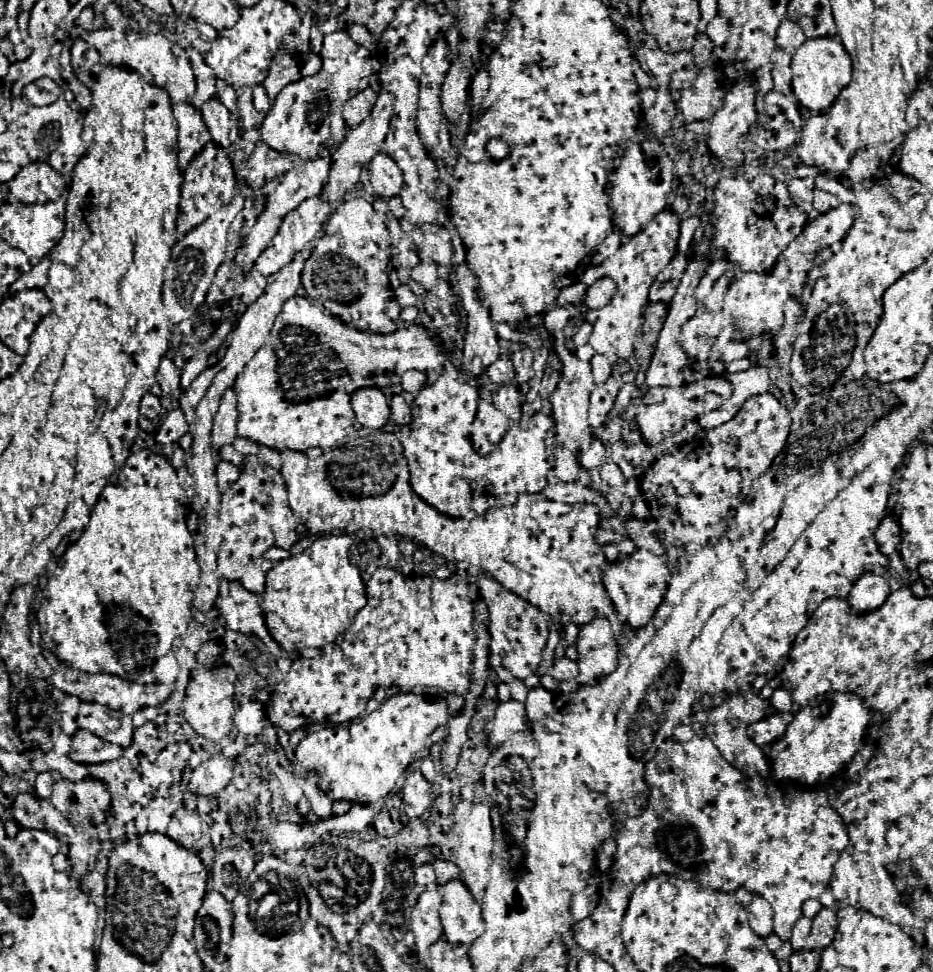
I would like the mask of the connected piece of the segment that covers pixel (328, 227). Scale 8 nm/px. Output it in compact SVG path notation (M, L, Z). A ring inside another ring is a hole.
M350 197L342 203L338 203L332 213L328 215L328 221L324 225L320 241L314 245L312 257L304 265L302 273L302 285L312 301L318 301L324 311L330 315L340 317L344 323L360 329L360 331L370 331L370 333L392 333L394 321L390 321L384 313L386 299L390 297L390 231L386 229L384 221L380 215L374 211L374 207L362 199L362 197ZM346 273L350 273L350 281L342 279Z

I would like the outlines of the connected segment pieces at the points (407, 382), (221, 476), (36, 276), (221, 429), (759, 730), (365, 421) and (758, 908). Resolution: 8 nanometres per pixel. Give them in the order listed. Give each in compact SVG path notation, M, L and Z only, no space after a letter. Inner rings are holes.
M406 371L402 375L402 385L408 393L418 393L424 383L426 383L426 373L422 371Z
M221 461L218 469L216 469L217 486L220 489L220 493L228 491L228 487L232 487L239 475L240 471L235 465L228 462L222 463Z
M46 255L44 259L40 259L40 263L36 263L36 267L32 267L32 271L24 273L10 289L20 291L26 287L44 287L44 283L48 281L48 267L50 267L50 257Z
M226 391L220 409L216 413L216 421L212 427L212 445L214 449L222 449L224 445L232 445L236 435L236 423L238 423L238 413L236 413L236 399L232 391Z
M774 711L770 715L764 715L762 719L758 719L756 723L752 723L748 727L748 735L758 743L758 745L766 745L766 743L774 743L782 731L784 731L786 723L782 719L782 713Z
M362 387L350 399L352 415L358 425L366 429L380 429L390 419L390 405L378 389Z
M754 895L746 909L750 911L752 927L758 933L768 935L774 931L774 911L772 911L772 903L768 903L768 899L764 899L762 895Z

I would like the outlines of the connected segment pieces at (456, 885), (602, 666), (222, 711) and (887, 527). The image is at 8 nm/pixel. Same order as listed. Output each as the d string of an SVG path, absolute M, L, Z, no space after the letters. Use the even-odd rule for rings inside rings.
M458 879L442 887L442 897L444 903L440 907L440 923L444 937L450 943L472 945L484 931L476 897Z
M596 617L582 627L576 649L580 683L596 683L618 665L618 643L610 633L610 623L602 617Z
M206 641L198 647L194 667L190 671L190 681L186 685L186 709L184 719L194 727L194 731L212 741L220 741L232 729L232 721L236 715L234 701L234 683L236 671L232 667L224 667L220 661L220 645L216 641Z
M888 515L882 519L880 527L876 529L876 545L880 547L880 553L892 555L898 547L900 539L900 521L896 515Z

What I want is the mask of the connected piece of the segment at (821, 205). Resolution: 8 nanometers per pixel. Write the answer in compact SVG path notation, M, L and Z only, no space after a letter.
M814 189L814 207L820 211L820 213L824 213L824 211L828 211L828 209L832 209L832 207L838 207L842 201L836 197L836 195L832 195L832 193L826 193L826 191L822 191L822 189Z

